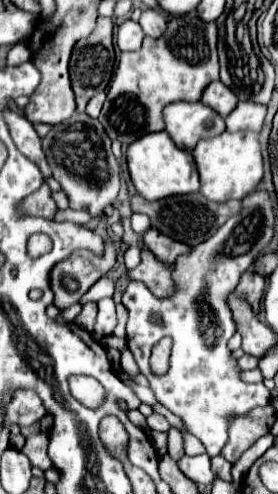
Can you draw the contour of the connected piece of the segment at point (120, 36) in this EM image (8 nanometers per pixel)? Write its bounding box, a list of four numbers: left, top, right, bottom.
[117,19,145,51]

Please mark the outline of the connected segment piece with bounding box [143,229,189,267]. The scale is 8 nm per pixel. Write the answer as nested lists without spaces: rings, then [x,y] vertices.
[[[149,229],[149,231],[145,233],[143,241],[145,241],[147,249],[149,249],[163,265],[167,265],[167,267],[173,265],[179,255],[183,255],[183,253],[189,251],[189,247],[187,247],[185,243],[177,243],[177,241],[173,241],[171,237],[159,233],[157,229]]]

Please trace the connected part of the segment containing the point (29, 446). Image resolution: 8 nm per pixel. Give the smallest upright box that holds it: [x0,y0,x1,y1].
[21,433,51,471]

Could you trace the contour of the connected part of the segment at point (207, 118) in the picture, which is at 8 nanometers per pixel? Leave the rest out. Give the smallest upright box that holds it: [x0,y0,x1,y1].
[163,103,225,153]

